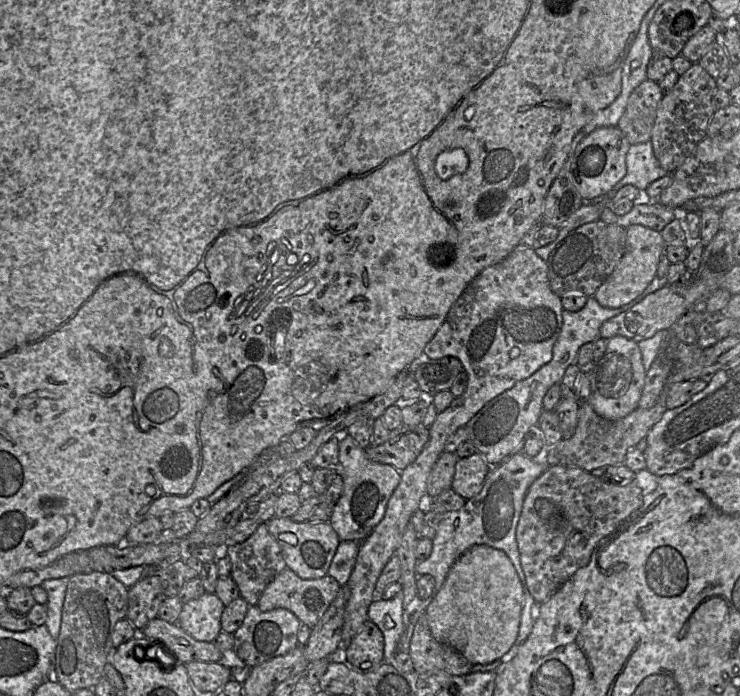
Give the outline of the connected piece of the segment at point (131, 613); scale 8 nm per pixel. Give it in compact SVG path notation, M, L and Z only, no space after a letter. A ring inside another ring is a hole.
M145 575L128 588L126 619L136 628L143 629L157 617L162 601L167 598L161 590L157 575Z

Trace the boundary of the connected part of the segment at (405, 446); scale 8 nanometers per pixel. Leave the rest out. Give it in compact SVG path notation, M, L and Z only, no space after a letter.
M402 424L390 431L389 438L377 447L364 449L374 462L393 466L402 471L415 461L429 440L429 428Z

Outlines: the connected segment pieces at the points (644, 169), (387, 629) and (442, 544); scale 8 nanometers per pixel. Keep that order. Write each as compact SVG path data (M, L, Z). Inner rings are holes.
M650 141L631 145L626 155L626 175L605 195L612 200L623 186L632 185L641 191L655 180L669 173L664 170L654 155Z
M398 592L389 600L373 599L367 620L376 624L384 637L384 662L391 664L391 659L398 651L398 644L404 632L403 592Z
M523 452L516 453L495 468L490 469L481 491L473 498L466 500L464 506L460 510L445 513L445 518L440 522L437 533L432 539L433 546L430 556L422 562L417 562L415 566L415 571L418 576L429 574L435 579L435 586L432 594L420 603L421 613L425 612L427 606L438 594L454 562L459 556L474 545L484 544L505 552L515 567L522 584L522 589L524 589L524 584L526 589L528 589L526 586L525 575L521 567L520 554L516 541L516 527L528 488L546 470L547 467L549 467L549 465L546 462L538 463Z

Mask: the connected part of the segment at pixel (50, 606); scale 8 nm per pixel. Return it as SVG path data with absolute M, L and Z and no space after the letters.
M69 578L48 579L40 584L40 587L46 591L48 598L46 603L47 619L44 625L55 640L60 632L62 607Z

